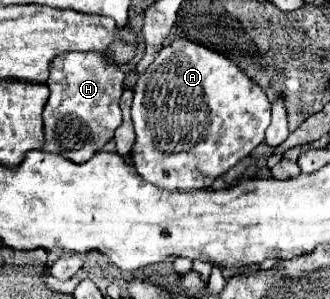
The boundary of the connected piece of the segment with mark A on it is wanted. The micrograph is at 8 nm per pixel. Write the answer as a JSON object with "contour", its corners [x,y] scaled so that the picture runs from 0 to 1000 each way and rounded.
{"contour":[[[561,127],[524,134],[476,181],[470,207],[415,268],[403,308],[409,328],[397,348],[397,395],[409,428],[409,482],[397,495],[397,535],[445,609],[494,635],[633,629],[652,595],[755,522],[803,468],[803,435],[821,401],[821,348],[767,268],[755,268],[682,187]]]}

